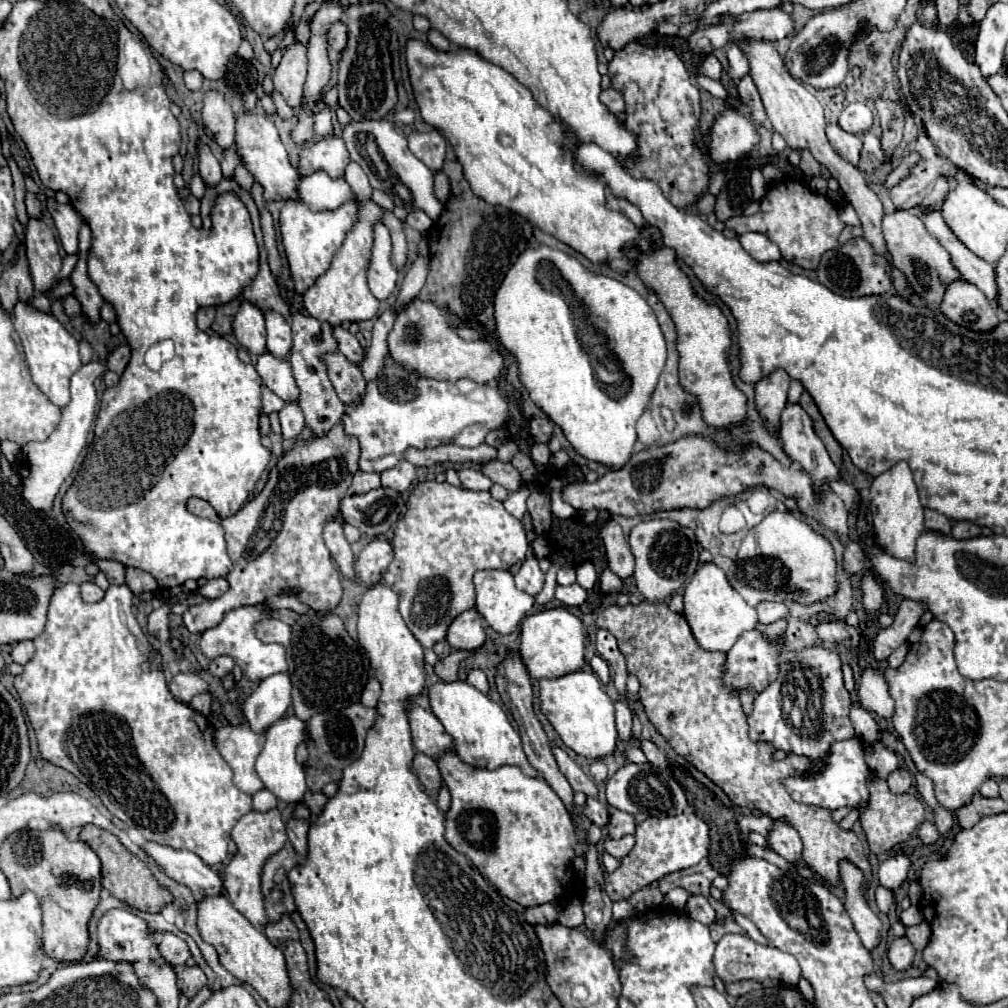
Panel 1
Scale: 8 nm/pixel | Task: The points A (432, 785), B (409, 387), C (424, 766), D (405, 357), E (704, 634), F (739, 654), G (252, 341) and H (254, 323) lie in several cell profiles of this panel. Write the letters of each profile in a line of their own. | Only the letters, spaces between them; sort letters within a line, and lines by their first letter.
A C
B
D
E
F
G H

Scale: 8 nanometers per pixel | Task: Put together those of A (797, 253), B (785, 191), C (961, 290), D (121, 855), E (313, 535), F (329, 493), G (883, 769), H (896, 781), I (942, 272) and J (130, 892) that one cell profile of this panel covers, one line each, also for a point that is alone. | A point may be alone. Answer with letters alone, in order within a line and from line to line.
A B
C
D J
E F
G
H
I

